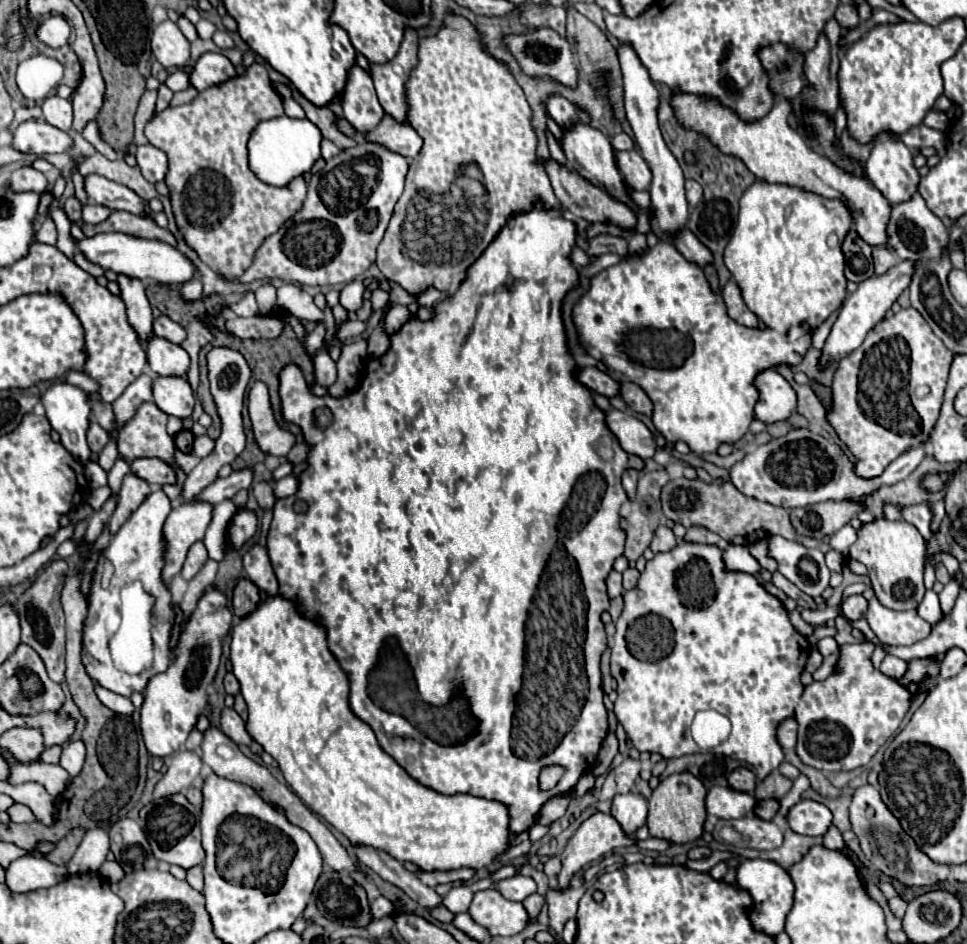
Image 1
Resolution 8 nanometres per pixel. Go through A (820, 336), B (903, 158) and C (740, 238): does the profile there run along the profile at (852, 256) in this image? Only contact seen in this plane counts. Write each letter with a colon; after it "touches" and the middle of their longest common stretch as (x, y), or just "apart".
A: apart
B: apart
C: touches (844, 255)

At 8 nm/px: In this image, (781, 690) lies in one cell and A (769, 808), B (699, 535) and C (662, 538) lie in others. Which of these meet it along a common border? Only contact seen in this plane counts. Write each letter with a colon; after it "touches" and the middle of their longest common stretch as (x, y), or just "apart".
A: apart
B: touches (703, 543)
C: touches (668, 550)

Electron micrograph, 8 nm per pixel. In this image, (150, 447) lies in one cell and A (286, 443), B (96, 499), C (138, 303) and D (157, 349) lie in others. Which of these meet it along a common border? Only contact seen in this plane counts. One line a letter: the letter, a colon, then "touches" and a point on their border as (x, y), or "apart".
A: apart
B: apart
C: apart
D: apart

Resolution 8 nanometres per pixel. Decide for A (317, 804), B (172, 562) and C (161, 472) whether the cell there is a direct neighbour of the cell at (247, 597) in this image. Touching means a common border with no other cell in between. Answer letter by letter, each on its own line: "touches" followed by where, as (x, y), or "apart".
A: touches (248, 614)
B: apart
C: apart

